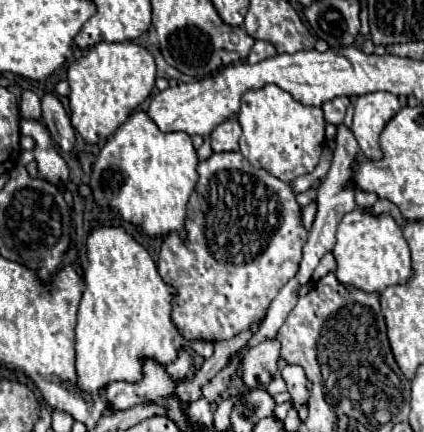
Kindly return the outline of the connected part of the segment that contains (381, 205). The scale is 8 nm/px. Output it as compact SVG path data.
M378 199L378 201L374 203L374 207L370 207L370 213L372 213L372 215L390 213L398 225L402 225L402 223L404 223L404 219L400 217L400 211L398 211L398 209L396 209L396 205L392 205L390 201L380 201L380 199Z

